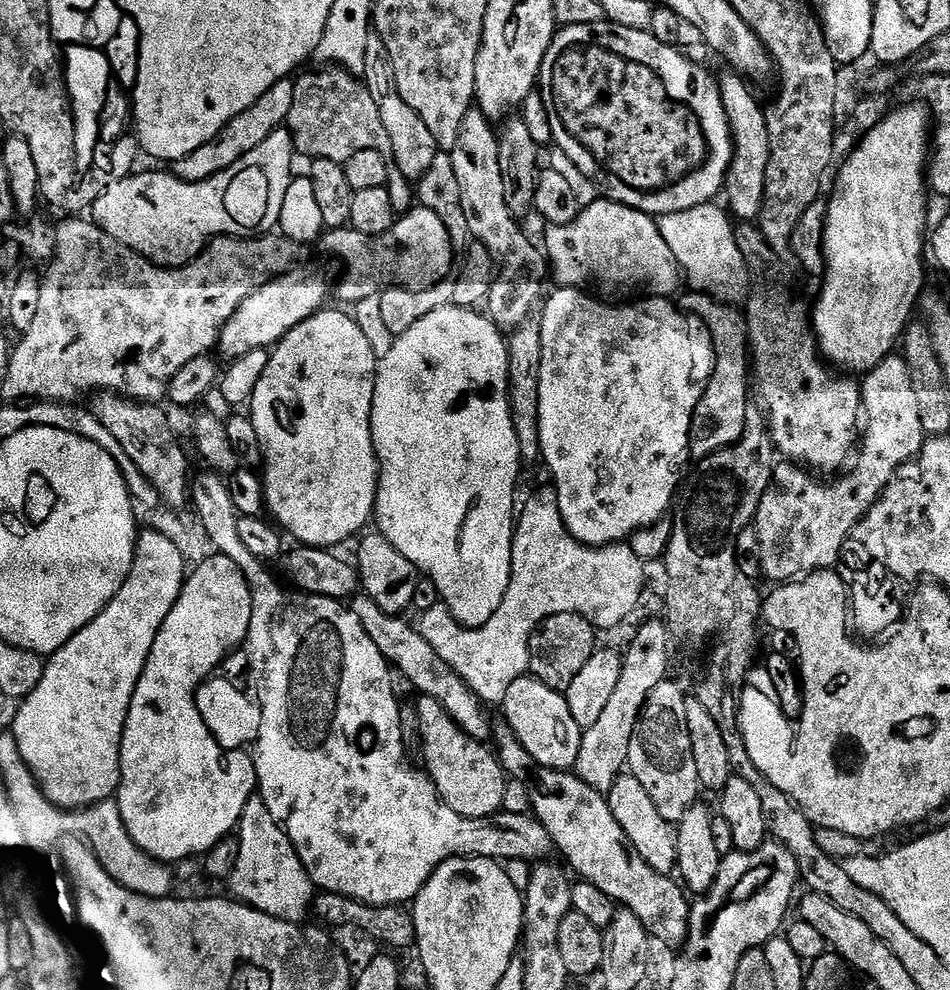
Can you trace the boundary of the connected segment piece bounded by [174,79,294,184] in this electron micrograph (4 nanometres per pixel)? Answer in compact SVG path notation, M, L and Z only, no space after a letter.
M291 79L279 80L273 88L266 90L266 94L262 94L262 98L258 98L258 102L254 102L254 106L238 114L238 118L229 122L213 140L206 142L206 146L198 146L194 154L186 154L186 158L175 161L174 175L179 180L193 184L214 178L214 174L222 174L227 168L234 166L234 162L250 154L250 150L262 146L262 142L270 138L270 134L285 127L288 123L290 106L294 106L294 83Z

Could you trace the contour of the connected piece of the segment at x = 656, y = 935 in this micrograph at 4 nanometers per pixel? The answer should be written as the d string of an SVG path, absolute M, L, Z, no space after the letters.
M507 723L494 728L496 758L504 767L505 777L523 782L529 791L533 815L546 826L555 849L569 860L579 879L598 887L627 911L634 913L649 937L670 947L683 947L688 938L691 901L685 889L673 878L647 866L634 849L622 826L614 818L607 797L582 782L576 773L542 767L530 757Z

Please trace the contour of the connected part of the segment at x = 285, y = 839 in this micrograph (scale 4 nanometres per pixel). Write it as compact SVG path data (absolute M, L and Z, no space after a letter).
M253 794L248 799L244 817L238 825L238 835L241 857L230 879L231 895L248 907L257 908L279 920L303 921L303 916L307 912L309 915L314 904L314 885L284 828L274 814L270 814L259 794Z

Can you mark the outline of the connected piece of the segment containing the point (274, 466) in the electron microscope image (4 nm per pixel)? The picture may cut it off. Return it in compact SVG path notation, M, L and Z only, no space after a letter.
M321 310L299 328L290 330L280 339L280 343L271 349L266 370L262 370L262 378L259 379L258 386L250 401L250 415L254 422L254 430L258 430L260 446L264 449L263 494L267 511L272 511L273 517L271 516L271 519L289 537L292 535L296 542L301 545L332 550L337 547L335 544L344 544L351 536L357 535L356 537L359 537L369 527L367 524L370 524L376 510L376 486L380 478L380 465L376 459L376 451L372 441L372 403L374 402L378 363L376 355L374 350L370 350L370 342L366 339L366 334L362 334L362 330L358 330L355 319L349 313L347 316L344 312L328 311Z

